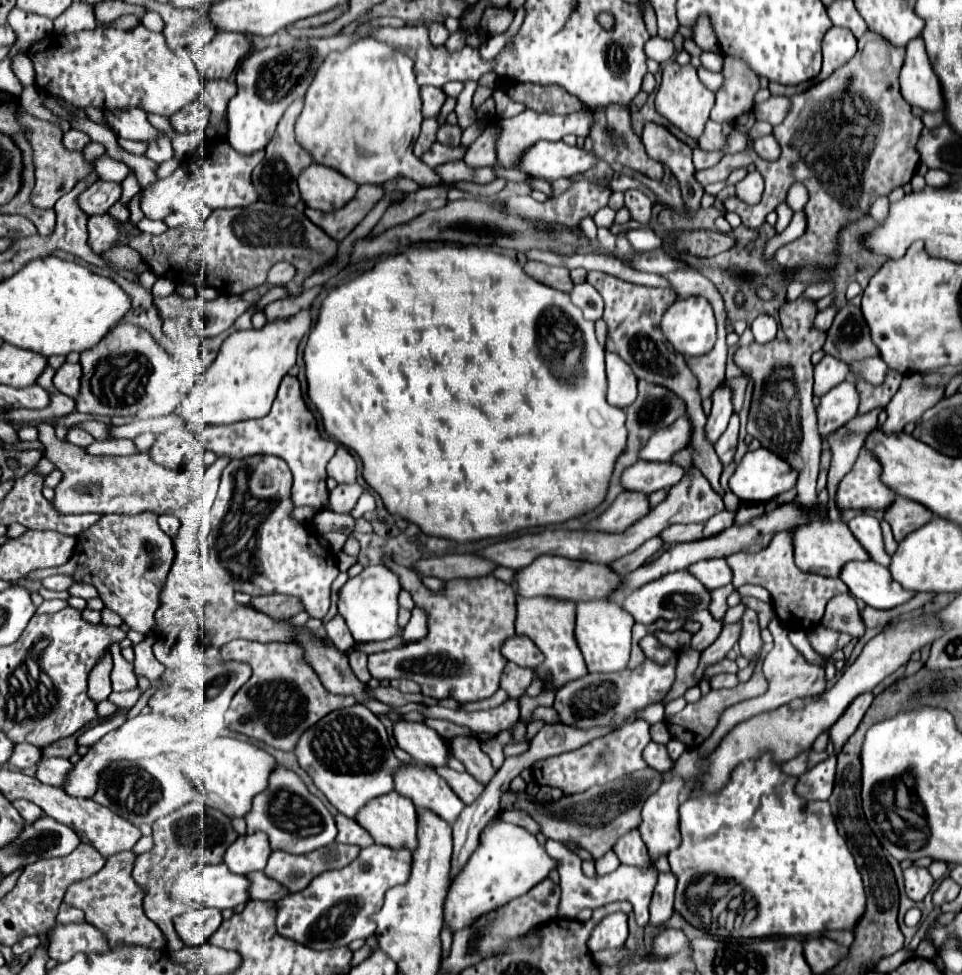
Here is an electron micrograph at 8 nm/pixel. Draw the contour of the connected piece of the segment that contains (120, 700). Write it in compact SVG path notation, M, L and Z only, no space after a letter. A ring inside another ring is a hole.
M136 687L130 691L122 691L122 693L110 693L108 699L118 707L132 707L140 699L140 695L142 695L142 691L140 691L140 687Z

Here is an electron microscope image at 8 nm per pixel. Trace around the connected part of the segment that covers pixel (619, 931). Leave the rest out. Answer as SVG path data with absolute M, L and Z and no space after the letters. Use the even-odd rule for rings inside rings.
M610 913L590 933L588 949L592 953L596 953L602 949L624 947L626 937L628 937L628 915L626 913Z

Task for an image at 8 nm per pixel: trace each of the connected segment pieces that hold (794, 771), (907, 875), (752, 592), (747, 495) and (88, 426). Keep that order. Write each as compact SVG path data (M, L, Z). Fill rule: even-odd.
M804 751L804 753L800 753L798 757L794 757L794 759L786 761L786 763L782 763L782 765L780 765L782 771L786 771L786 775L794 775L794 777L802 775L802 773L806 771L806 759L808 759L808 753L810 753L810 751Z
M908 867L904 871L904 887L906 887L906 895L912 901L922 901L926 897L926 893L932 889L932 877L928 873L928 869L918 869L918 867Z
M746 584L738 589L744 597L756 597L760 601L770 601L770 593L764 587Z
M760 447L748 451L738 463L736 473L730 477L730 489L746 503L766 503L790 491L796 479L798 471L788 467L782 457Z
M86 421L86 423L82 423L82 427L84 427L94 439L98 439L98 441L108 441L108 439L112 439L112 437L110 437L110 425L106 425L106 423L102 423L102 421Z

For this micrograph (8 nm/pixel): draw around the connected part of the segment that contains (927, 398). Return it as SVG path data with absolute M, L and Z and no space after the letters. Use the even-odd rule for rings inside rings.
M904 375L898 393L890 399L886 413L888 419L880 429L884 433L898 433L906 423L920 421L922 413L934 407L944 397L944 391L922 391L922 375Z

